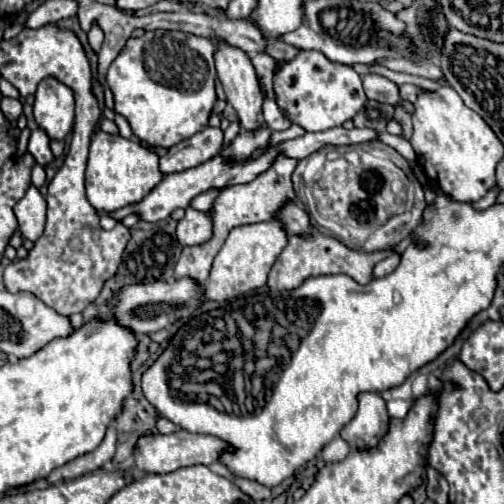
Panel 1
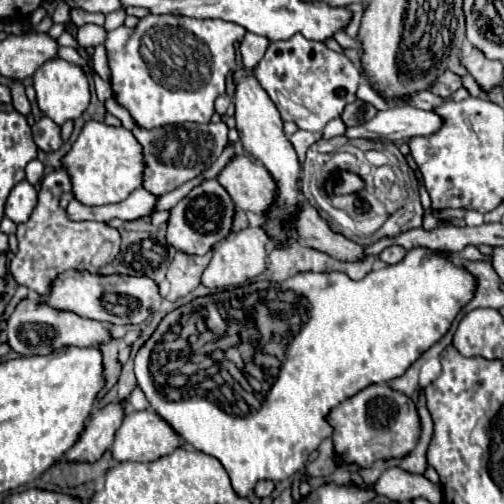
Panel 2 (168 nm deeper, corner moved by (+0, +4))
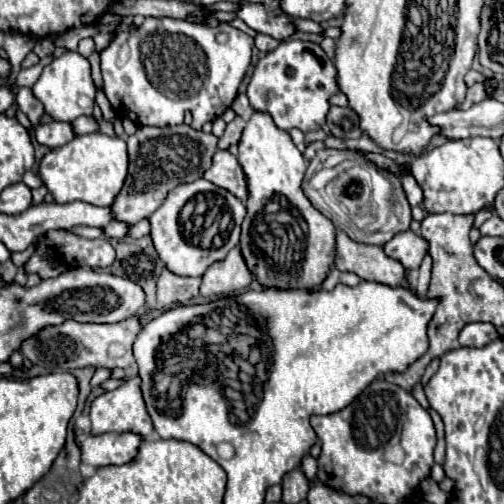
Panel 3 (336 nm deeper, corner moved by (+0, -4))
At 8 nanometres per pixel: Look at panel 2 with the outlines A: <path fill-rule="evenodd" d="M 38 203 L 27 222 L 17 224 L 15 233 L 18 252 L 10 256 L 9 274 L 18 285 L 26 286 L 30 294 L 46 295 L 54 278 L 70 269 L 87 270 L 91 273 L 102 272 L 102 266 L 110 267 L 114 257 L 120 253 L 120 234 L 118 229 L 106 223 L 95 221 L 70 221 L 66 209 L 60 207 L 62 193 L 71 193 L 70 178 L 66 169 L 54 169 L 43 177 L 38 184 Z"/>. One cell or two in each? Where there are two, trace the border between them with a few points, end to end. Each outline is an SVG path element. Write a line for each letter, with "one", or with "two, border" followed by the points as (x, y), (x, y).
A: one

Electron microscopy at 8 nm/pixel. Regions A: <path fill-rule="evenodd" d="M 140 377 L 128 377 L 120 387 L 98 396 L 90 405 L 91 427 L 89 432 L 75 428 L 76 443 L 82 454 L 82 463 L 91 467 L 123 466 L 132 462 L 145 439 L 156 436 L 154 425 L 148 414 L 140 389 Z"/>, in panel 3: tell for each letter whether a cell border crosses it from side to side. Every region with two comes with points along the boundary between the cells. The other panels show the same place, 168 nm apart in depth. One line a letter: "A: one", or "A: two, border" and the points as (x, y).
A: two, border (88, 433), (99, 435), (108, 431), (133, 431), (144, 439)

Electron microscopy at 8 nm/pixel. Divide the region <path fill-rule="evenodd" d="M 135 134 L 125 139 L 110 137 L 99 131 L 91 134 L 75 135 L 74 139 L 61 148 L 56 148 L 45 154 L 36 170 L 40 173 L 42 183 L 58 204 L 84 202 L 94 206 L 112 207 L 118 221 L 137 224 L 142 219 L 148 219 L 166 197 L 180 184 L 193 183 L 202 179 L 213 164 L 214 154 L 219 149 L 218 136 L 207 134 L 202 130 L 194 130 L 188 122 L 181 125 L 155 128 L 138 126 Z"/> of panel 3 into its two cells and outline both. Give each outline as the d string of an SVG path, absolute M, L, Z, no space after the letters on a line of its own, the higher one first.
M188 122L165 128L147 126L137 128L135 134L125 137L129 168L122 191L111 206L116 219L130 225L148 219L164 204L170 191L180 184L189 184L202 179L212 166L214 154L219 149L218 136L194 130Z
M99 131L91 134L75 135L74 139L61 148L56 148L45 154L36 170L40 173L42 183L54 197L58 204L84 202L94 206L111 207L118 194L122 191L129 168L129 157L125 139L110 137Z

